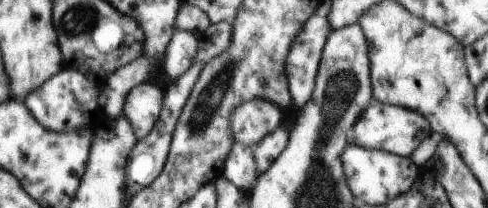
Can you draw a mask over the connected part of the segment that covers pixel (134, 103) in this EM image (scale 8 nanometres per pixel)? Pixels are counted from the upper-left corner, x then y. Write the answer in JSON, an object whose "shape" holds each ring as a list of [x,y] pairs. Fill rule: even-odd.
{"shape":[[[149,81],[132,88],[127,94],[122,113],[135,128],[137,140],[147,137],[159,123],[164,98],[164,92]]]}

